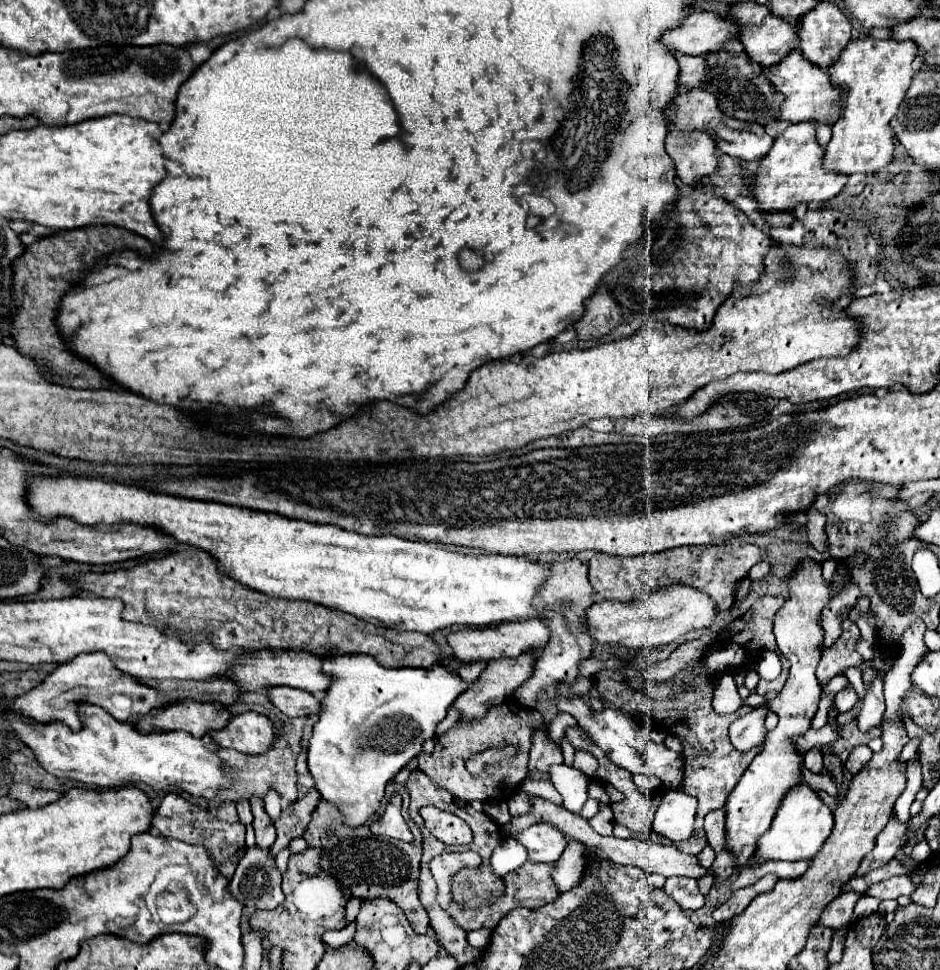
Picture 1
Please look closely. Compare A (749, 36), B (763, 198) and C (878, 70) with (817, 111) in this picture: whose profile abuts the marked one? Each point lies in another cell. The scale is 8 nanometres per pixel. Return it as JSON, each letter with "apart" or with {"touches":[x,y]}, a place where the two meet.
{"A":{"touches":[780,60]},"B":{"touches":[804,121]},"C":{"touches":[841,94]}}

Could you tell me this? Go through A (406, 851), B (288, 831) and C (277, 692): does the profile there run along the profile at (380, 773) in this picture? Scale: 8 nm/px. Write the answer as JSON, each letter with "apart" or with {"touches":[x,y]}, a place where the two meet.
{"A":{"touches":[348,824]},"B":{"touches":[318,791]},"C":{"touches":[320,706]}}

